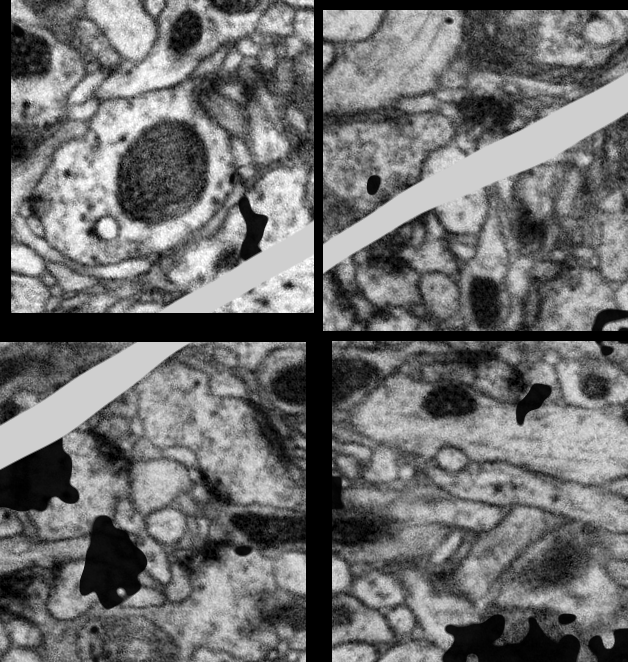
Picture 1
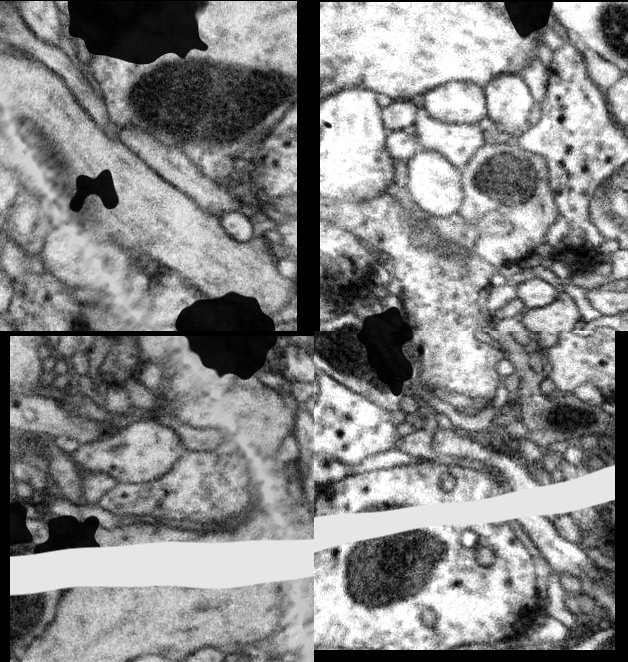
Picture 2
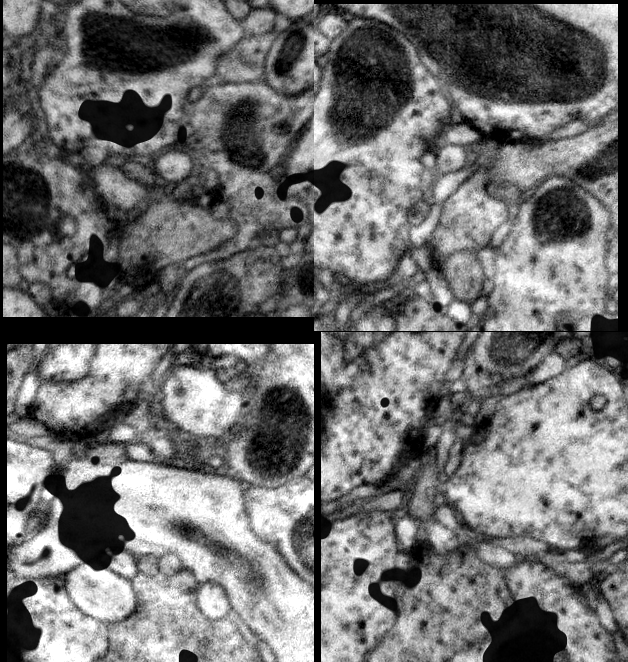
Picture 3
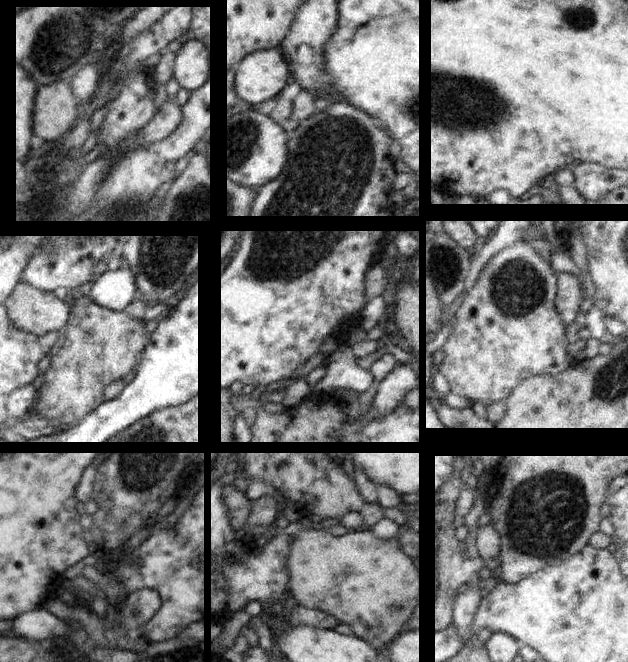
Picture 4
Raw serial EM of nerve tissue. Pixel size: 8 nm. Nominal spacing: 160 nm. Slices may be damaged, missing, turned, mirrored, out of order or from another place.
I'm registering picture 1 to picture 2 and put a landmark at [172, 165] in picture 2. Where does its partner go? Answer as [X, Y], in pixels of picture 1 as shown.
[556, 485]

